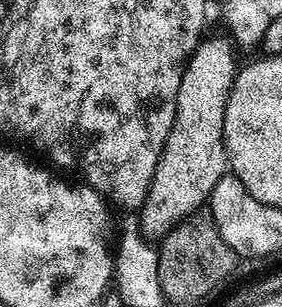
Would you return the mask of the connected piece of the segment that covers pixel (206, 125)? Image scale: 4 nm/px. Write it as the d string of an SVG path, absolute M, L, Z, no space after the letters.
M202 39L185 66L183 82L179 82L175 122L171 126L169 137L161 151L159 166L151 178L147 198L139 210L141 233L150 241L164 240L165 235L180 220L186 220L192 212L198 211L208 201L211 190L215 190L215 182L219 182L219 178L223 178L227 174L223 118L227 110L227 98L233 85L233 79L237 77L239 71L239 64L233 61L234 45L228 39L225 40Z

